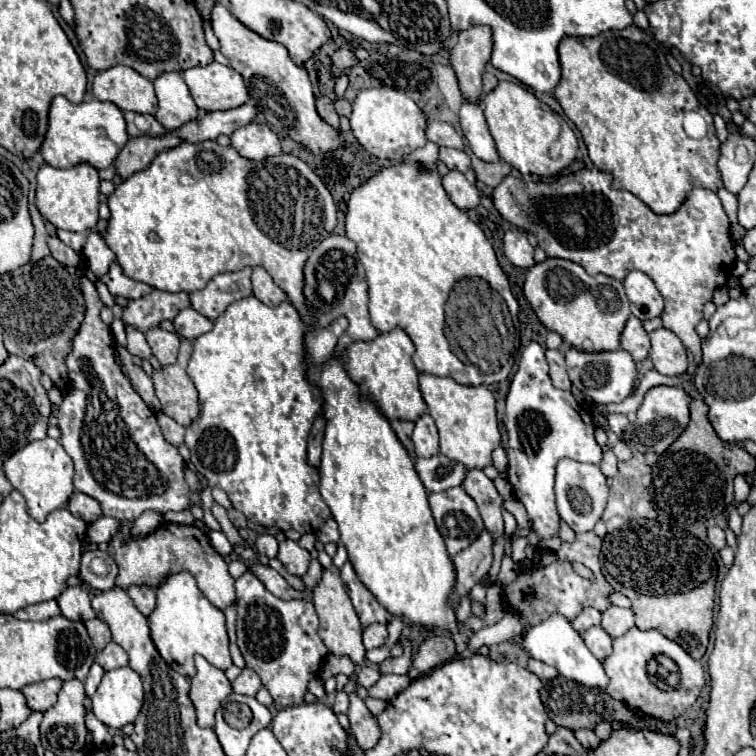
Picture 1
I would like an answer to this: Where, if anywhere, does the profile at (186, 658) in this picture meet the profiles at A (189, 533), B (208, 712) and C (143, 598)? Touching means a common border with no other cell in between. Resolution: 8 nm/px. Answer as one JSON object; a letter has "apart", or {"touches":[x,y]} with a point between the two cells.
{"A":{"touches":[197,586]},"B":{"touches":[207,662]},"C":{"touches":[155,602]}}

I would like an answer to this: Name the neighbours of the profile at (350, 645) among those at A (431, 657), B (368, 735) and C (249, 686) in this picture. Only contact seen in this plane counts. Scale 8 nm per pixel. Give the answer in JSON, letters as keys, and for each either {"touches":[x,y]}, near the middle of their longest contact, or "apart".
{"A":"apart","B":"apart","C":"apart"}

